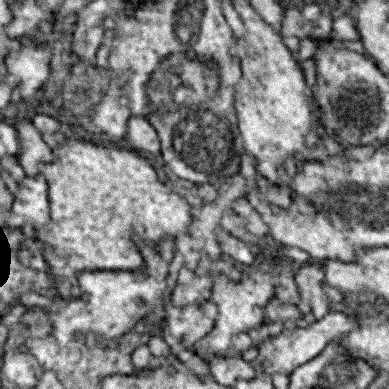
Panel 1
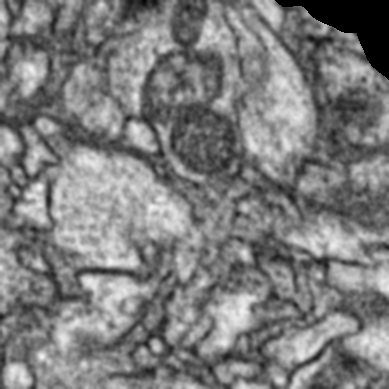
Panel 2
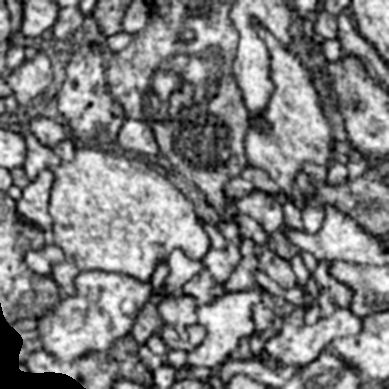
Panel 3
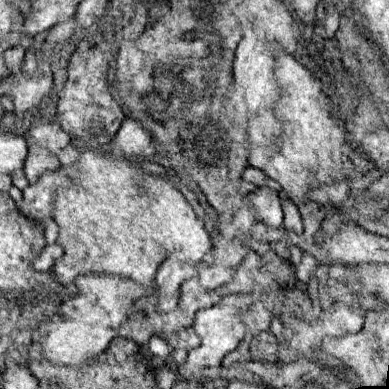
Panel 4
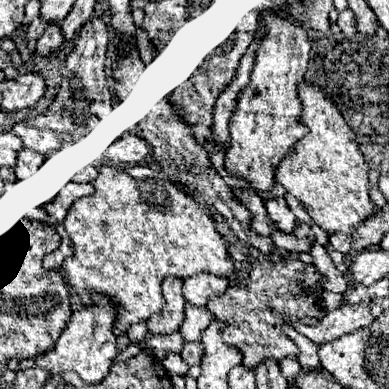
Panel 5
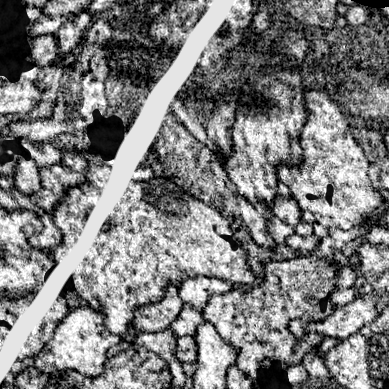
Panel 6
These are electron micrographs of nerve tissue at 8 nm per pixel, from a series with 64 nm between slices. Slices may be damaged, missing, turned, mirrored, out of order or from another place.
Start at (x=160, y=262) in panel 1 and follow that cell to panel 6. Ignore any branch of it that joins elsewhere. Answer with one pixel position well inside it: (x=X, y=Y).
(x=81, y=344)

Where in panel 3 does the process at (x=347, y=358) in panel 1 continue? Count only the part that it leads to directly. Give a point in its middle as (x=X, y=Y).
(x=328, y=378)

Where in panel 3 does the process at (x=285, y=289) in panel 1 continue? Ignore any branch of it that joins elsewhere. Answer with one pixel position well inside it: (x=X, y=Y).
(x=281, y=271)

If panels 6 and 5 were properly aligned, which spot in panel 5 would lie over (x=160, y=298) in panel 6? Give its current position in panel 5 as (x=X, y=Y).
(x=162, y=303)

